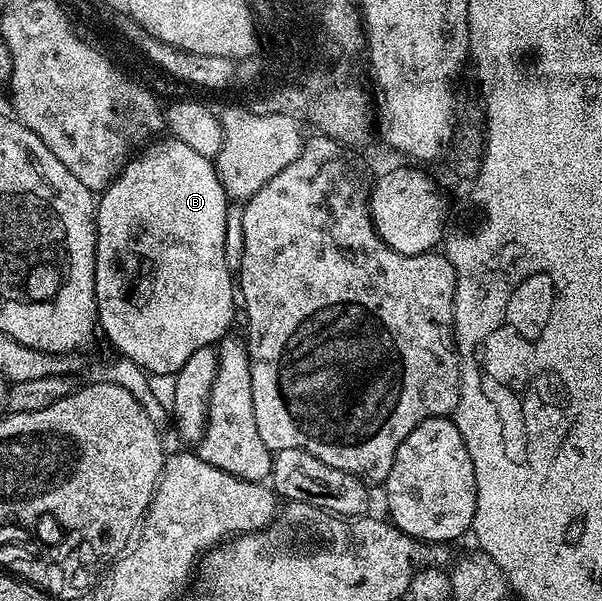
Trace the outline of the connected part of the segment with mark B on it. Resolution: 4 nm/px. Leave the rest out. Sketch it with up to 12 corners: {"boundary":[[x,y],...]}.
{"boundary":[[181,140],[96,206],[99,331],[153,376],[229,335],[230,201]]}

